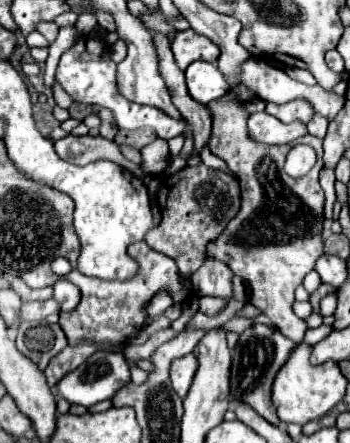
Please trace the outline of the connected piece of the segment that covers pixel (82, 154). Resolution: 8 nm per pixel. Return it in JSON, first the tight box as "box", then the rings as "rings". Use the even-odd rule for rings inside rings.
{"box":[54,134,152,185],"rings":[[[68,134],[66,138],[56,140],[54,148],[62,160],[78,164],[78,166],[86,166],[94,160],[112,160],[140,178],[145,185],[152,180],[152,176],[142,172],[140,165],[136,165],[122,156],[116,142],[104,140],[102,136],[90,136],[90,134],[72,136],[72,134]]]}

